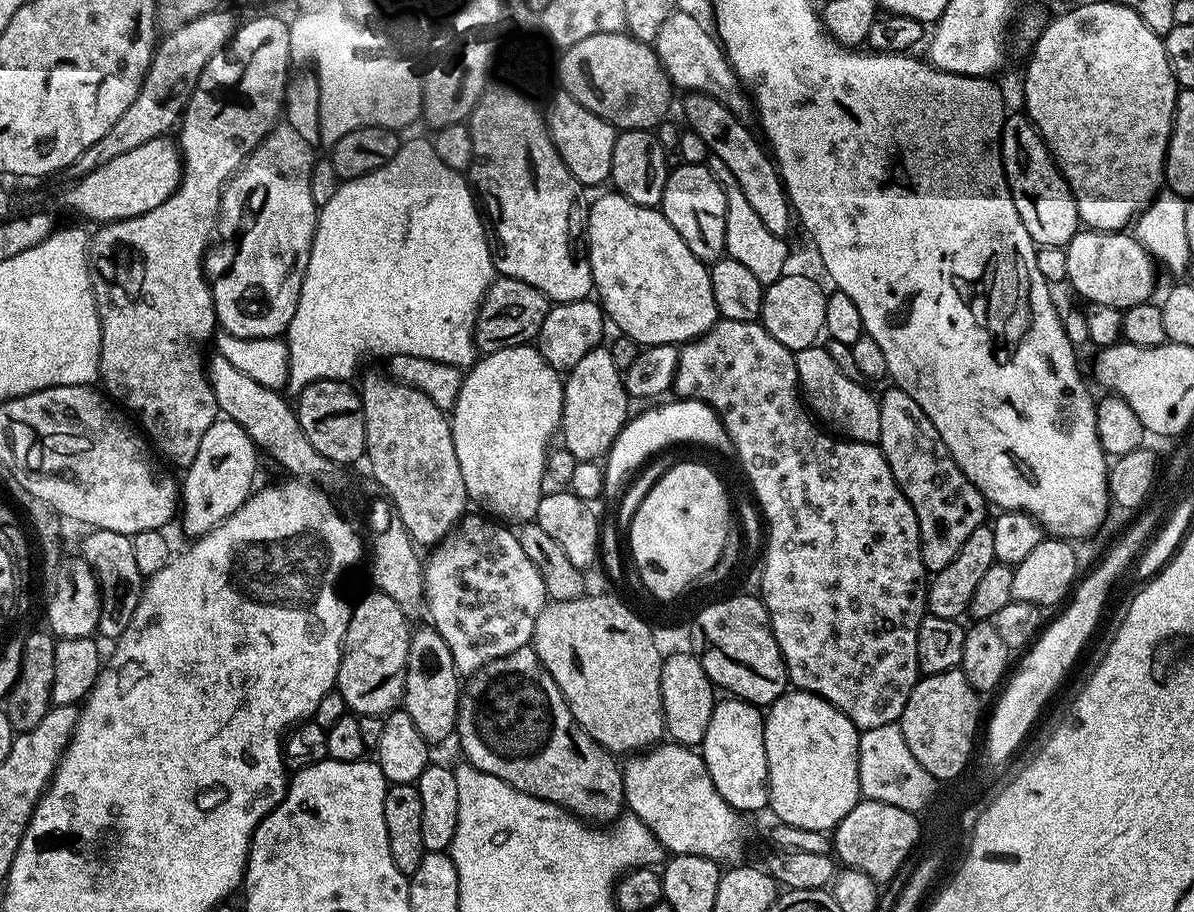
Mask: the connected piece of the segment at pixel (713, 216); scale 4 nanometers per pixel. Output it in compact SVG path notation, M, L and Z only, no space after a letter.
M681 163L668 173L666 190L659 207L664 217L682 234L682 242L699 260L715 262L725 255L726 246L726 194L724 187L704 164Z

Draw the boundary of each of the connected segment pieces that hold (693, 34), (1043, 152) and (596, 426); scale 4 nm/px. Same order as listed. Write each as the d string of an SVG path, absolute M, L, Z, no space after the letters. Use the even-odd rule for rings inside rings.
M685 10L671 12L662 22L662 30L658 30L654 47L660 65L666 70L669 80L677 89L684 88L685 93L700 93L712 96L722 106L726 106L739 118L746 117L754 108L749 93L736 76L728 57L717 37L711 31L704 29L704 24L696 16L691 16Z
M1005 115L1000 135L1000 157L1014 207L1018 209L1018 218L1022 218L1022 226L1026 226L1026 234L1030 234L1033 244L1064 248L1082 228L1074 194L1048 151L1048 144L1040 137L1039 130L1027 115L1019 115Z
M597 346L587 352L563 377L564 412L560 428L564 434L564 448L573 461L599 461L608 455L616 435L630 419L630 397L624 388L622 370L614 366L614 358L607 347Z

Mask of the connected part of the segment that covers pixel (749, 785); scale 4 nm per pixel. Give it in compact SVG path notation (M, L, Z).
M724 698L719 701L714 710L714 714L710 718L710 726L706 726L706 738L702 745L702 755L706 766L710 770L710 778L714 782L714 786L718 790L718 794L722 794L724 801L735 808L737 812L741 814L749 814L748 812L760 812L765 811L768 808L768 767L766 766L766 746L764 745L764 718L765 713L761 711L757 705L750 704L746 700L739 698Z

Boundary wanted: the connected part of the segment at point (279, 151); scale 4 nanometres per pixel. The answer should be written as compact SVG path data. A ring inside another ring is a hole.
M315 75L300 76L291 81L288 85L286 93L286 120L288 116L288 124L280 122L273 127L265 140L260 141L260 145L244 159L244 165L232 175L231 180L224 185L223 192L220 193L220 207L224 210L224 220L228 220L225 227L227 231L242 230L243 243L240 244L240 256L235 255L235 265L230 266L230 270L223 274L212 284L212 301L216 307L216 322L223 331L229 332L232 336L238 338L277 338L283 337L288 330L290 318L294 318L294 310L298 306L298 294L302 290L302 278L306 274L306 266L310 262L310 250L312 249L312 239L316 233L316 217L318 215L318 205L314 202L314 198L310 194L310 174L312 168L316 165L318 153L312 149L312 144L308 141L308 136L300 128L319 129L319 108L320 108L320 83Z

